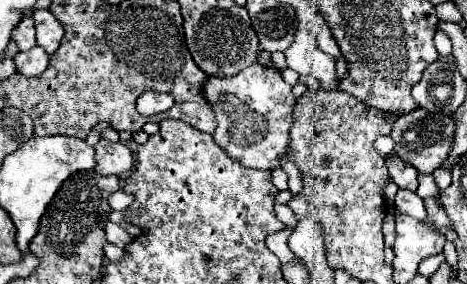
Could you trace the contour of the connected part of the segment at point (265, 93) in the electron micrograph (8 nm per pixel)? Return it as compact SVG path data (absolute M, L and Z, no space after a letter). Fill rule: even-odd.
M254 64L232 78L208 78L204 84L204 96L216 114L218 126L214 140L220 148L246 168L280 168L280 158L288 146L296 98L292 96L292 86L282 80L278 68Z

